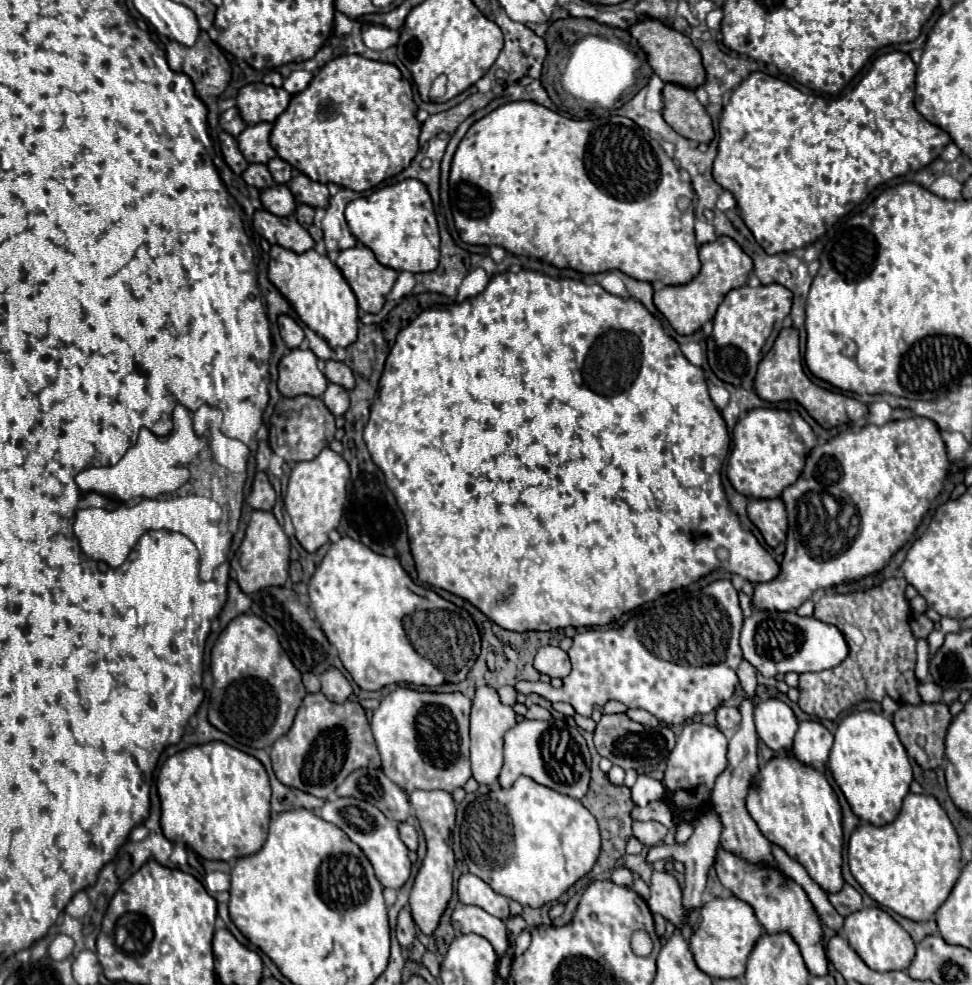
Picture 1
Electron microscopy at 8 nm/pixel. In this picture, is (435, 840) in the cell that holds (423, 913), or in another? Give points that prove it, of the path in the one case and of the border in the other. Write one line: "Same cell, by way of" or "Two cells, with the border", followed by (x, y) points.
Same cell, by way of (438, 877)

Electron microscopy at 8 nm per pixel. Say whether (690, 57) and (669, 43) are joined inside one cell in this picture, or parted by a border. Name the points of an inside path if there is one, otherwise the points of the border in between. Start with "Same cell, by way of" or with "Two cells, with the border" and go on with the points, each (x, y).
Same cell, by way of (681, 48)

